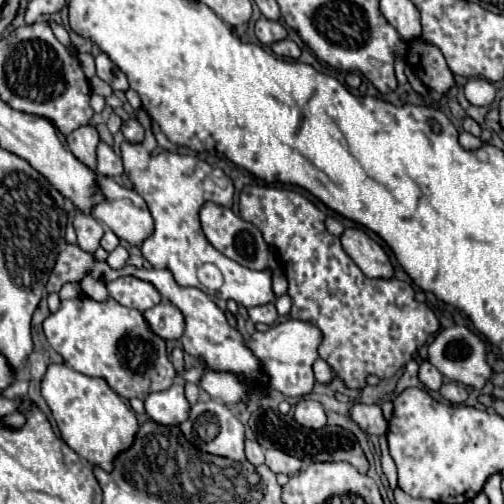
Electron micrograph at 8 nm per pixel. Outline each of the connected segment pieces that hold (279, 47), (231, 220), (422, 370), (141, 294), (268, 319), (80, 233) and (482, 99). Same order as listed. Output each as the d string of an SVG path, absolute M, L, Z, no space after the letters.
M293 40L275 42L275 44L271 44L271 50L273 50L277 56L285 56L285 58L293 58L293 60L297 60L297 58L301 56L301 50L299 50L299 46L297 46Z
M205 202L199 210L199 218L201 218L201 228L205 238L227 258L253 268L253 270L265 270L265 268L277 268L277 256L273 252L273 248L263 240L261 232L251 224L241 220L235 212L231 212L231 208L213 204L213 202Z
M427 360L419 366L419 380L421 380L429 390L439 390L441 384L443 384L441 372L439 372L431 362L427 362Z
M119 276L117 280L111 280L105 286L107 286L109 296L115 298L119 304L137 308L141 312L145 312L161 302L161 294L157 292L157 288L135 276Z
M263 304L263 306L255 306L255 308L249 308L249 318L257 324L257 322L265 322L271 326L271 322L277 322L279 314L277 314L277 308L275 304Z
M77 212L73 218L73 228L77 234L77 244L85 252L95 252L99 248L99 240L103 236L103 226L99 220L95 220L89 214Z
M471 78L465 84L465 98L473 106L489 106L495 98L495 86L485 78Z

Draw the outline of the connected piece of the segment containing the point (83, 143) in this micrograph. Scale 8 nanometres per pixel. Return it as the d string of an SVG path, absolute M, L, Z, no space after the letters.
M79 126L67 136L69 150L89 168L95 168L95 148L99 144L99 134L93 126Z

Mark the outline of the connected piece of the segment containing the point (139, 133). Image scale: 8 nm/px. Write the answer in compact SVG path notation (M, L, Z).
M129 118L127 122L123 122L121 132L123 132L123 136L125 136L131 144L139 144L139 142L143 142L143 134L145 134L145 130L143 130L143 126L141 126L135 118Z

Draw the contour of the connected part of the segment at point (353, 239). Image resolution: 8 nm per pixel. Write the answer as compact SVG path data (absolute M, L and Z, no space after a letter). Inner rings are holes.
M345 228L339 236L341 246L353 258L353 262L361 268L361 272L369 278L391 278L393 266L385 254L385 250L369 238L369 234L361 228Z

